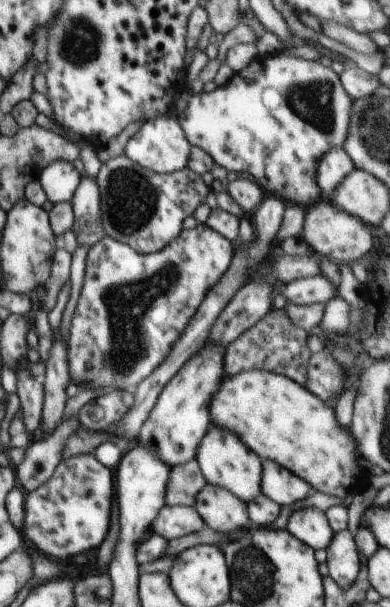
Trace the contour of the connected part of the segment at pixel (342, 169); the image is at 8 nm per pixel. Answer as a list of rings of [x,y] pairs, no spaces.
[[[332,147],[324,153],[316,169],[316,183],[321,191],[321,199],[330,202],[336,187],[354,171],[352,159],[342,147]]]

